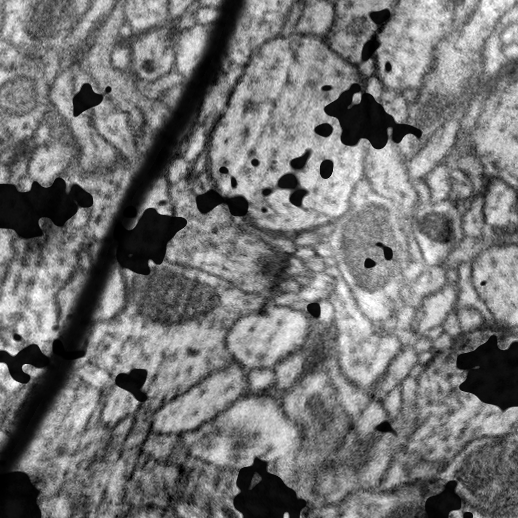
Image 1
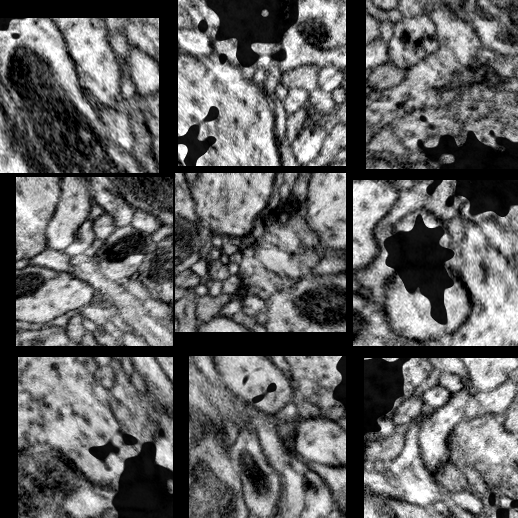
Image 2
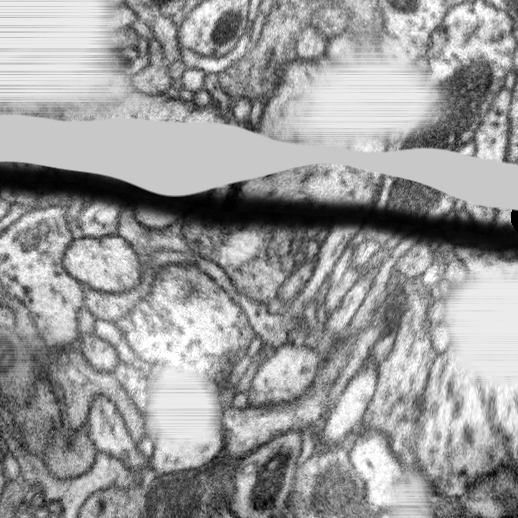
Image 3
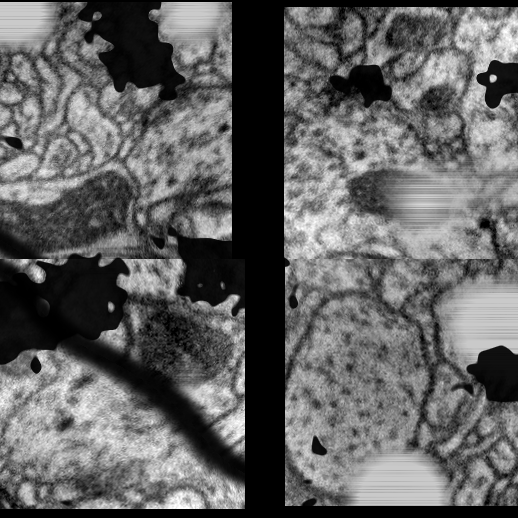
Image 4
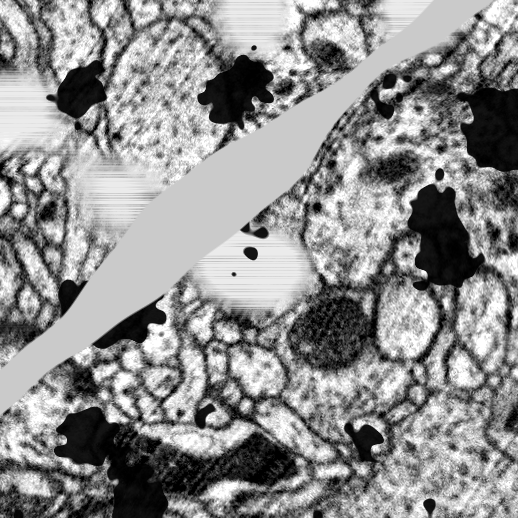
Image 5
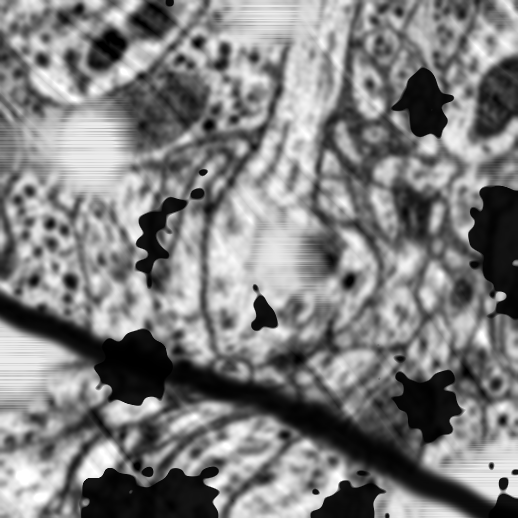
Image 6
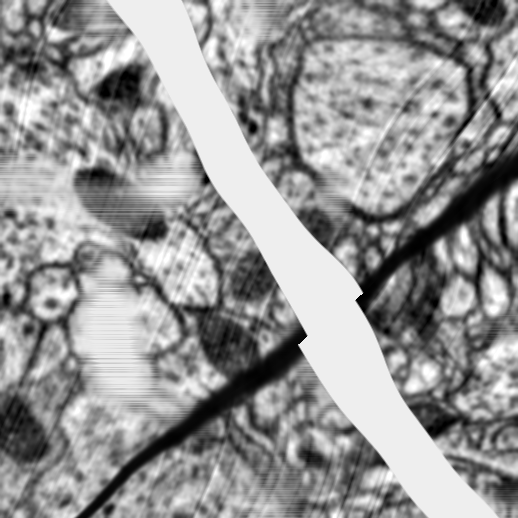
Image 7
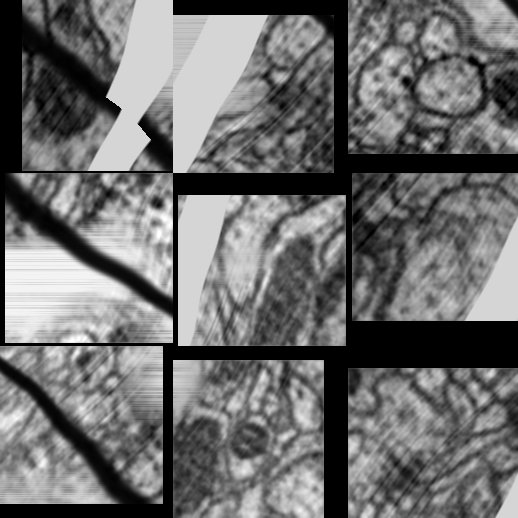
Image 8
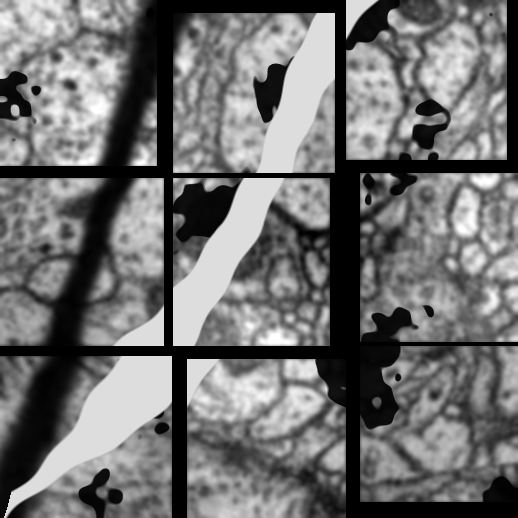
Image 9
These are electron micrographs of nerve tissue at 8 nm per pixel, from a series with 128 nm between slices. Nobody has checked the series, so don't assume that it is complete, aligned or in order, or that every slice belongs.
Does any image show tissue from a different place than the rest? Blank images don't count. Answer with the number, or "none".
6

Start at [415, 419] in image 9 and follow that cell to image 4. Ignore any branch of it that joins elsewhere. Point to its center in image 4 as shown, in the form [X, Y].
[103, 135]

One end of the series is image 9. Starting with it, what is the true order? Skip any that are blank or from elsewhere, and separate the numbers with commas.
9, 7, 4, 5, 1, 8, 2, 3

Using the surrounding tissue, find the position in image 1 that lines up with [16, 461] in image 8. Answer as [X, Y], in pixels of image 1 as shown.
[84, 170]

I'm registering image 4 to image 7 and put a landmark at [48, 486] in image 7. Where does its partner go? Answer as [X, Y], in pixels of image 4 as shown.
[48, 406]

